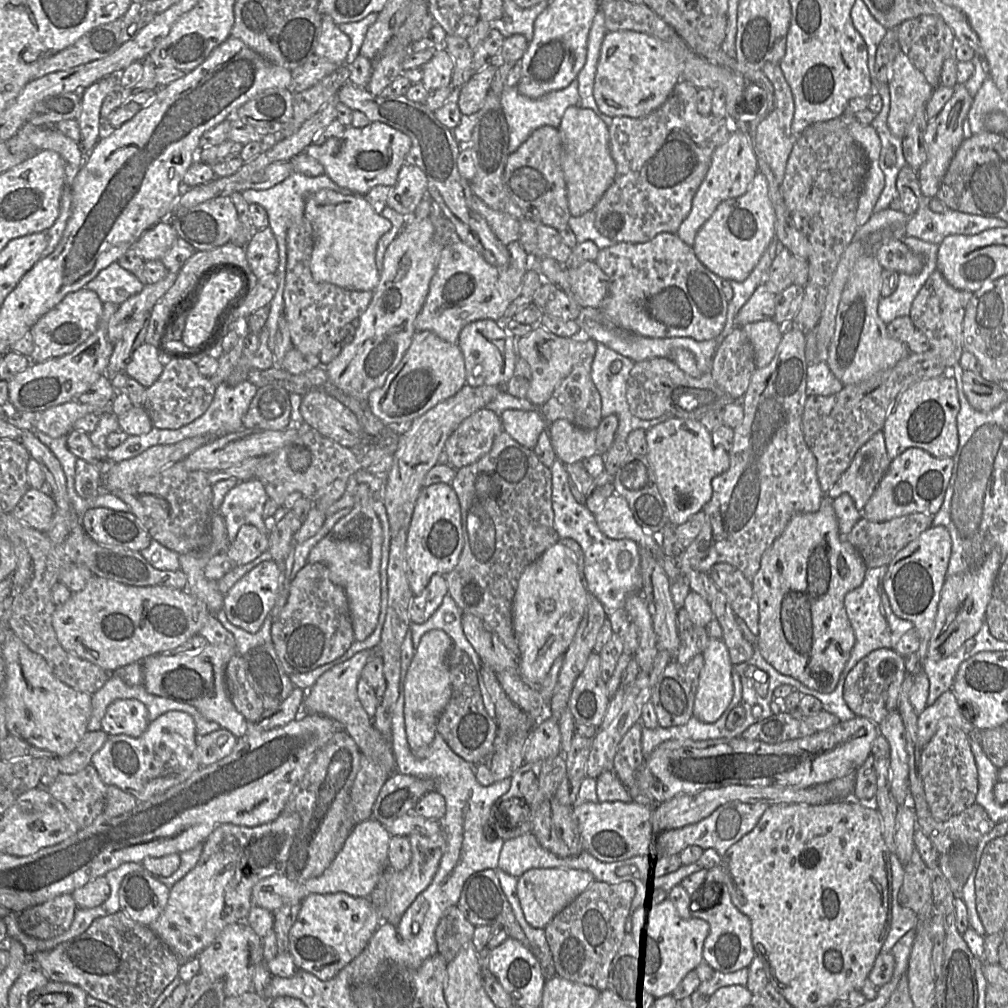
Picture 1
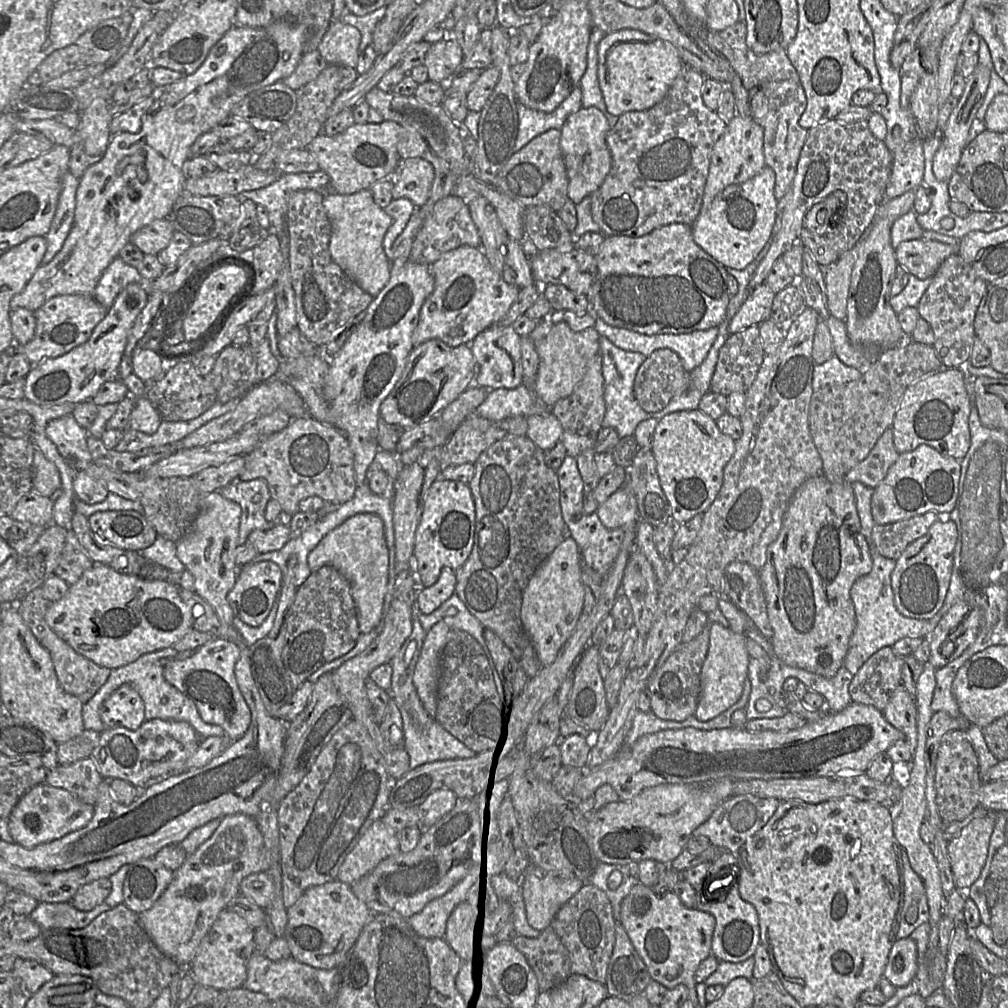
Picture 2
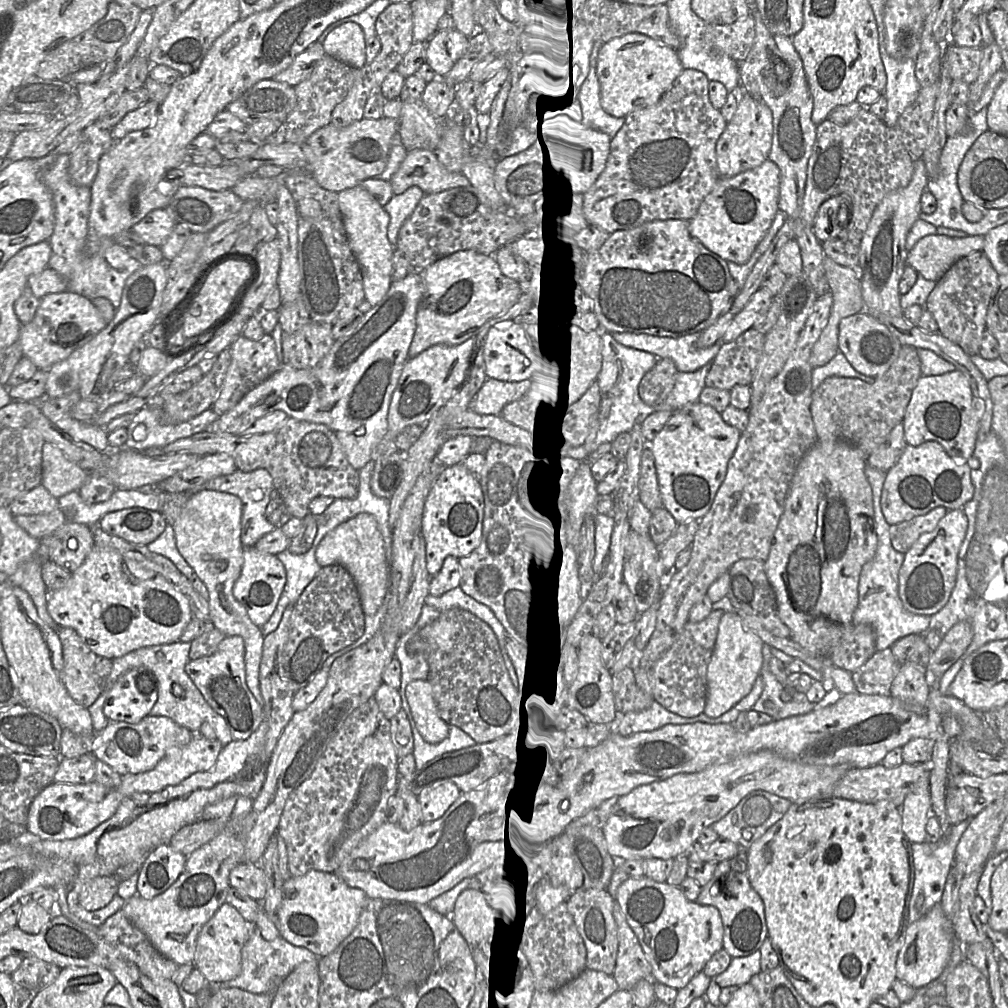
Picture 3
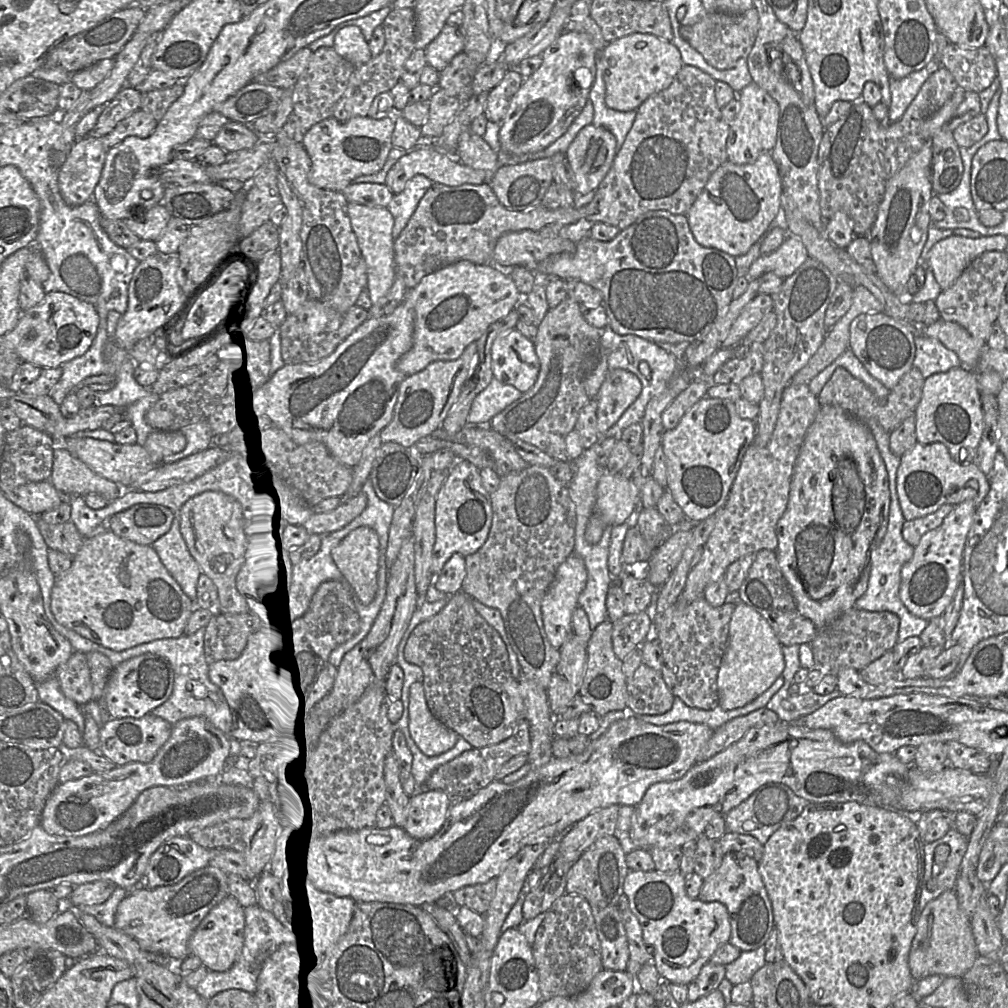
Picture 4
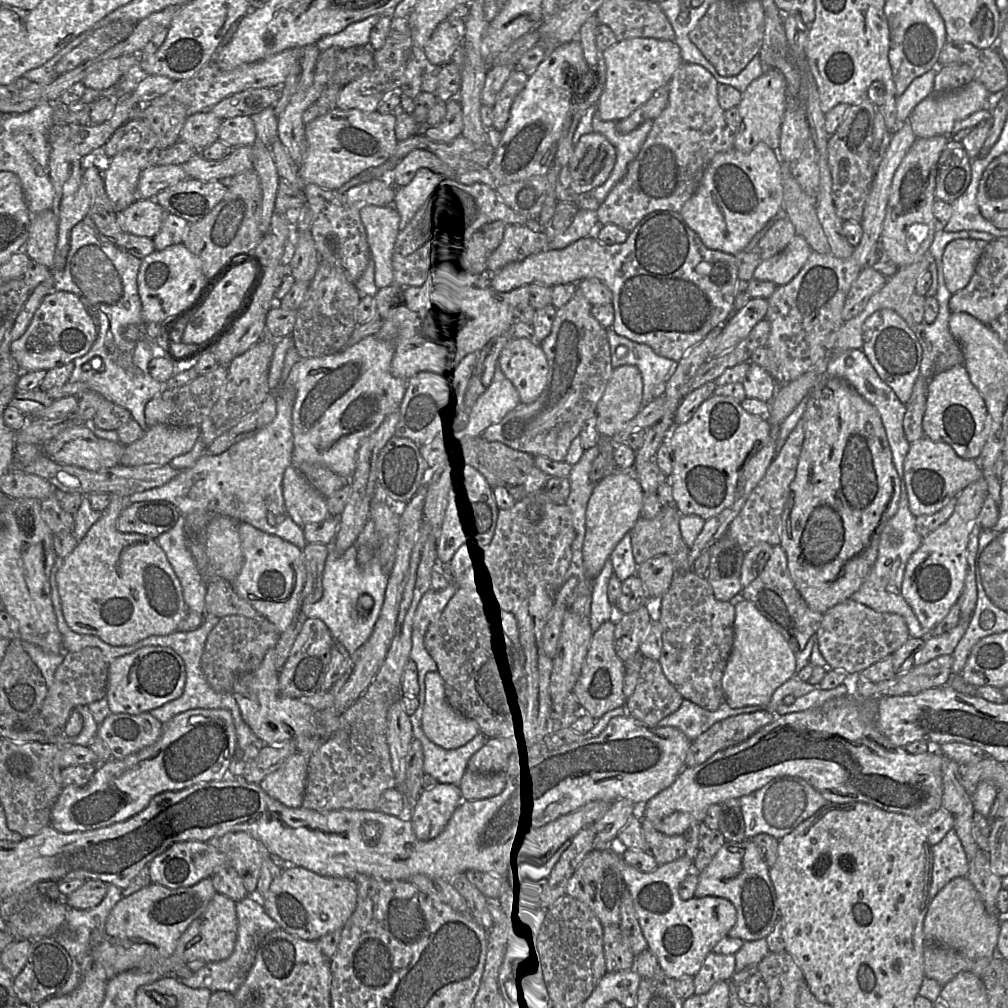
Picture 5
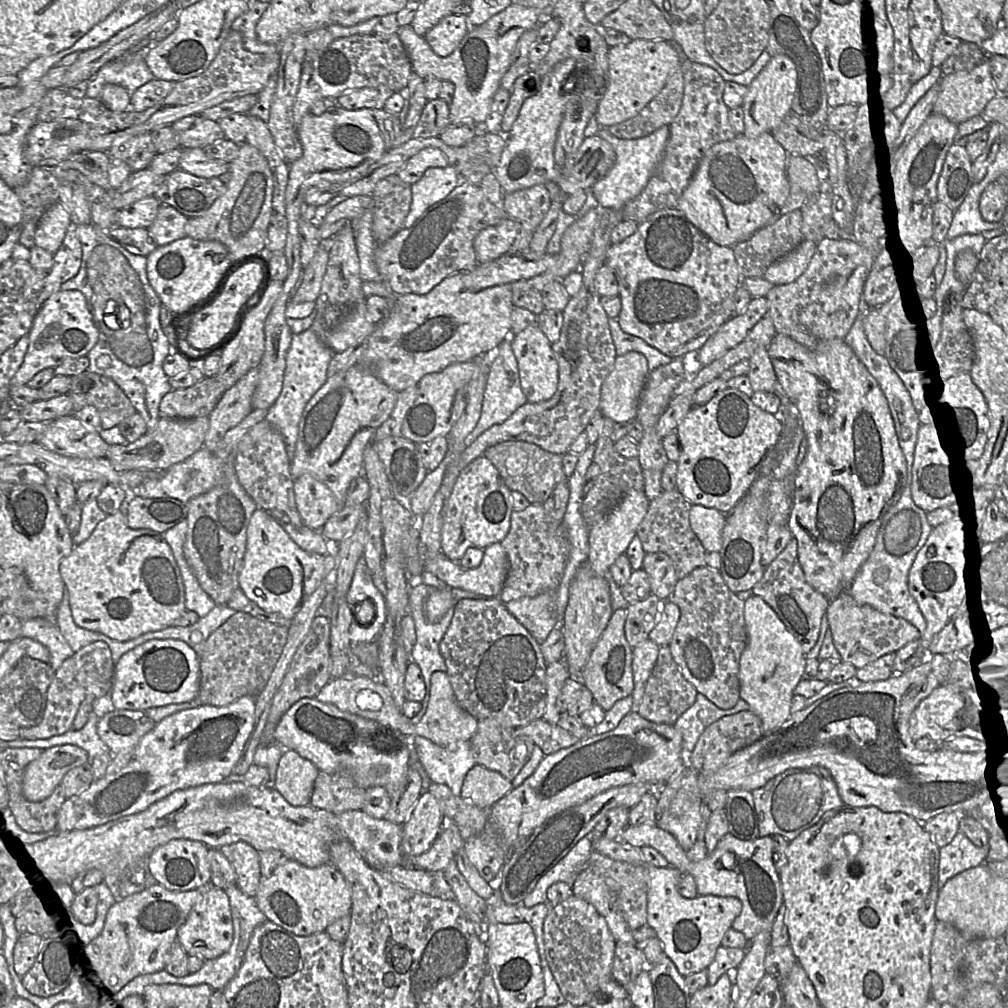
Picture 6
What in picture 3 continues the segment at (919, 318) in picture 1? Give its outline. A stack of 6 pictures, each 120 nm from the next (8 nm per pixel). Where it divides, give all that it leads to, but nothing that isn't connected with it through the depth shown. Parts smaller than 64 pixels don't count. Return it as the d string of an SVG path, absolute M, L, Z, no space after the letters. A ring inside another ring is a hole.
M973 252L959 259L936 282L924 309L936 320L938 332L960 346L968 356L978 355L986 331L988 305L997 292L999 274L983 252Z

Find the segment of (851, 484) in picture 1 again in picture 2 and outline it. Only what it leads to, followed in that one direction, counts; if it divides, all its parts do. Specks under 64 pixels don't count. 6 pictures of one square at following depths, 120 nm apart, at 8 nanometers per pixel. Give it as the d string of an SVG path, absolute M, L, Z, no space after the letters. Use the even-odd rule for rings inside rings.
M887 428L864 460L850 469L844 480L850 484L861 482L874 489L885 478L899 456L893 443L893 431Z

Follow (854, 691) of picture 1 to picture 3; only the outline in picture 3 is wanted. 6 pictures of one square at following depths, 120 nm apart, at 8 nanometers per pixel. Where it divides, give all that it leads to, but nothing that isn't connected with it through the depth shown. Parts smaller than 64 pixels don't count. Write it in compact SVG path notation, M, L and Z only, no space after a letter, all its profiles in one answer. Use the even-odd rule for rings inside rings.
M890 648L875 652L875 654L856 671L852 679L856 692L864 695L889 696L892 683L900 670Z

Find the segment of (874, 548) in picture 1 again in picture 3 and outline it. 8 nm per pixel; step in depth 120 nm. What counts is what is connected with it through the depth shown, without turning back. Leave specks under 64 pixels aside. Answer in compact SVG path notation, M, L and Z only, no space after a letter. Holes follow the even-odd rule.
M936 507L924 515L890 525L889 535L892 547L902 554L906 553L923 533L934 530L947 512L944 507Z

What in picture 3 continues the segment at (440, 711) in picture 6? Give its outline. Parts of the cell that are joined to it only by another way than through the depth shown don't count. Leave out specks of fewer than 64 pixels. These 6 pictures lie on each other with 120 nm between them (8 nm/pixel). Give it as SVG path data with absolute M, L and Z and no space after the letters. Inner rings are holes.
M415 680L405 689L416 729L429 744L438 744L447 738L448 724L438 715L433 690L428 680Z

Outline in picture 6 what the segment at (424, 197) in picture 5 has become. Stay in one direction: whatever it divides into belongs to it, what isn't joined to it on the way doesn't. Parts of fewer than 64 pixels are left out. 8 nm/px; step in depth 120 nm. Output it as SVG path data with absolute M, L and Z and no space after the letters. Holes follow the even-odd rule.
M450 165L425 170L421 179L411 185L411 205L402 229L411 227L429 207L448 196L460 182L461 176Z

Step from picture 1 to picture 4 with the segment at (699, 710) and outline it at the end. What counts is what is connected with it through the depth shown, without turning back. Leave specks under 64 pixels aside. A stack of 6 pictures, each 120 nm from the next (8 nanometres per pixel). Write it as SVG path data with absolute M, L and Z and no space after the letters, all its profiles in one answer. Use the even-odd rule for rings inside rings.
M738 603L729 622L727 646L717 676L718 705L724 710L732 710L747 705L764 693L782 675L784 669L783 646L769 623L745 603Z

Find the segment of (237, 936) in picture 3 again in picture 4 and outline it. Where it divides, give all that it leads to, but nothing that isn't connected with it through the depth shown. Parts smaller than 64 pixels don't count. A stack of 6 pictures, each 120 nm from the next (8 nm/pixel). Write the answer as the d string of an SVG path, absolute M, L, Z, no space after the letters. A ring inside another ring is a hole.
M227 896L200 922L188 942L189 956L196 956L209 971L224 972L237 961L244 944L244 908L232 897Z

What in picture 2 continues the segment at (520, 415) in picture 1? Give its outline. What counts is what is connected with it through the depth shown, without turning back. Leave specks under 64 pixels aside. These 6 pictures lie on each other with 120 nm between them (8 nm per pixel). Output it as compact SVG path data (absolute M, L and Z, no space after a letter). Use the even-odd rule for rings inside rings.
M550 411L529 415L526 421L526 437L542 450L550 450L560 442L564 428Z

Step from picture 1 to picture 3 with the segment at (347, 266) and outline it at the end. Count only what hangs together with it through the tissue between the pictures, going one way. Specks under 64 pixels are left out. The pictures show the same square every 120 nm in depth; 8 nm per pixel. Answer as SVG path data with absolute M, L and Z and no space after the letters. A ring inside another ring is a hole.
M361 185L339 192L338 203L349 245L361 268L365 298L374 306L385 296L392 283L395 246L387 236L390 216Z

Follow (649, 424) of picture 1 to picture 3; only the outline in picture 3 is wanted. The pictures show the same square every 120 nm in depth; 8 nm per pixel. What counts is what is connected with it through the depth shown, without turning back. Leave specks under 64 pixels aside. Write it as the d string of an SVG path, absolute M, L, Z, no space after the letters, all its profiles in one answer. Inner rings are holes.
M604 331L603 366L598 376L601 393L613 395L609 415L600 424L599 431L593 443L584 443L583 450L587 454L593 453L599 445L612 442L620 433L633 430L651 413L655 413L653 406L647 405L639 396L638 385L646 372L648 372L659 357L643 349L624 345L614 338L614 334Z

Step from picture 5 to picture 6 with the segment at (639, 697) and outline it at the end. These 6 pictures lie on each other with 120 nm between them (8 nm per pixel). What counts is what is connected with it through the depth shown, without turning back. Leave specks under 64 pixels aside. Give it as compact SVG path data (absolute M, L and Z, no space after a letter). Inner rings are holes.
M669 645L661 646L656 664L645 684L644 695L636 712L643 718L658 723L674 725L677 719L695 702L698 691L682 675Z

